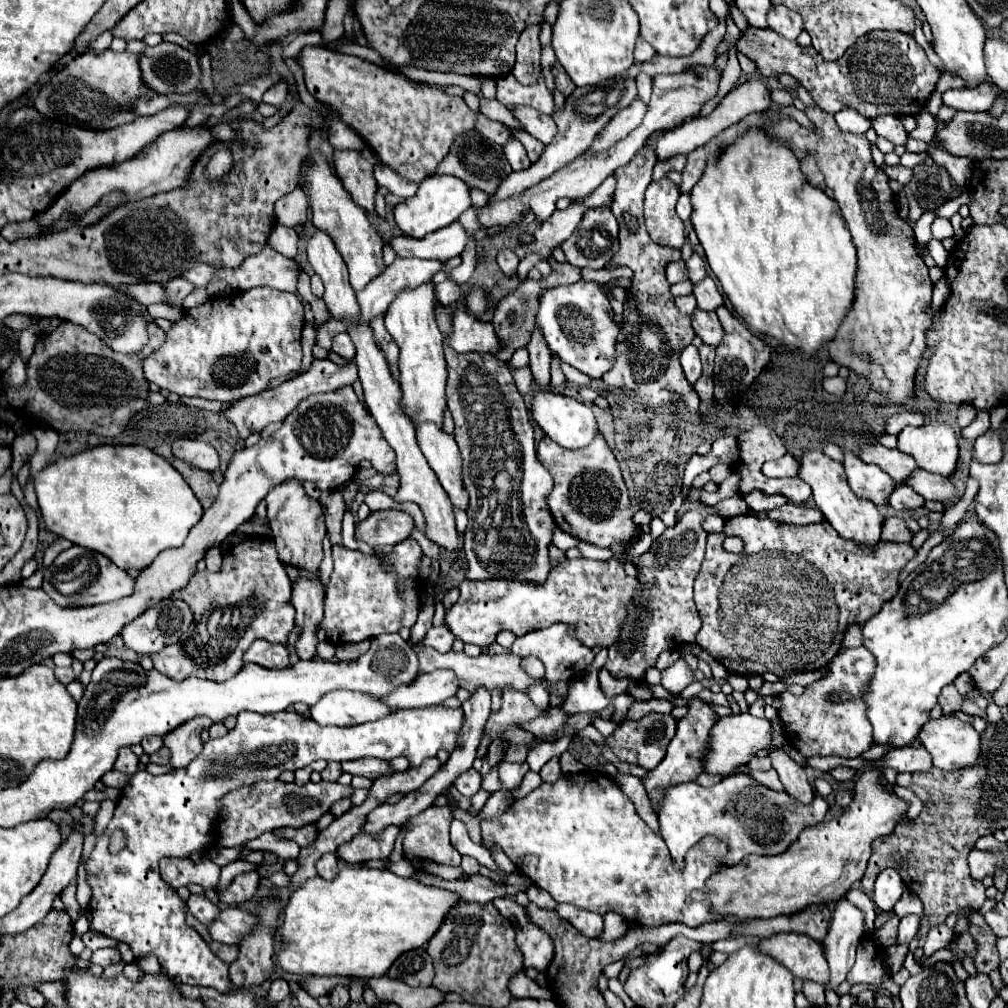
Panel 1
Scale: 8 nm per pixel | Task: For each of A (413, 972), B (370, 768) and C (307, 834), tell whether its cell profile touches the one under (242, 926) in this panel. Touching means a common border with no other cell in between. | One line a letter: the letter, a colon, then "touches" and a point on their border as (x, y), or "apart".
A: apart
B: apart
C: apart

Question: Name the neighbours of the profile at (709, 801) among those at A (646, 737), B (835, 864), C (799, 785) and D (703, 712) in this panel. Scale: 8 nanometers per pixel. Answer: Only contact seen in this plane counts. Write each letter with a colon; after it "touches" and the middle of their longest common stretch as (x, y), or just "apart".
A: apart
B: touches (787, 844)
C: touches (797, 801)
D: touches (670, 785)

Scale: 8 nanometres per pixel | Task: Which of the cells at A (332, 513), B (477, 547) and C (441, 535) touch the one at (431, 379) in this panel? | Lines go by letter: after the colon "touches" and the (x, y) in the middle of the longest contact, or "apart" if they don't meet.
A: apart
B: touches (446, 376)
C: touches (402, 407)

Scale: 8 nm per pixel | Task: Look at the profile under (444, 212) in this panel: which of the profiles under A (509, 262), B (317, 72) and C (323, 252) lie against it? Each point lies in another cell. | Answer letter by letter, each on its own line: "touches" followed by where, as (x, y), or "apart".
A: apart
B: touches (426, 177)
C: apart

